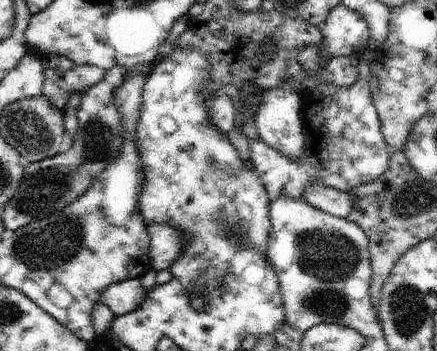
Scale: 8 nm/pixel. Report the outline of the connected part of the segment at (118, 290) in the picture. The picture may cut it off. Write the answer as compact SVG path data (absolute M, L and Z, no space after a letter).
M140 279L124 280L104 288L100 301L110 307L115 316L124 316L140 308L146 298L146 290L142 288Z

